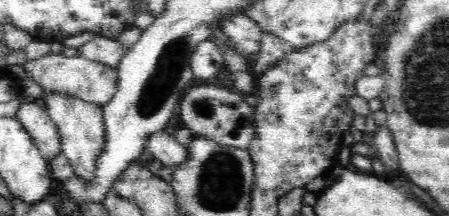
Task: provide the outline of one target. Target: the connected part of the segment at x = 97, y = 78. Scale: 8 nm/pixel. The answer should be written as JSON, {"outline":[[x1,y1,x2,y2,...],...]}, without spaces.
{"outline":[[49,52,34,60,26,59,22,65,23,70,25,70,25,78,30,78,42,88,42,96,45,92,58,92,58,94,70,96,83,102,104,105,116,93,117,68,109,68,104,64,87,60,81,55,67,57,63,53,53,54]]}

